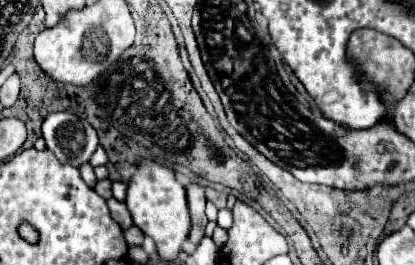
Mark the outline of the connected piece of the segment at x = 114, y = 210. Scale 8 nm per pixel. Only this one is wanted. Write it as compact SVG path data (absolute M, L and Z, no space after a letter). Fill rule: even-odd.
M114 197L108 199L108 207L110 207L110 215L112 219L122 227L122 229L130 229L132 227L132 217L130 217L130 211L124 203L116 201Z

